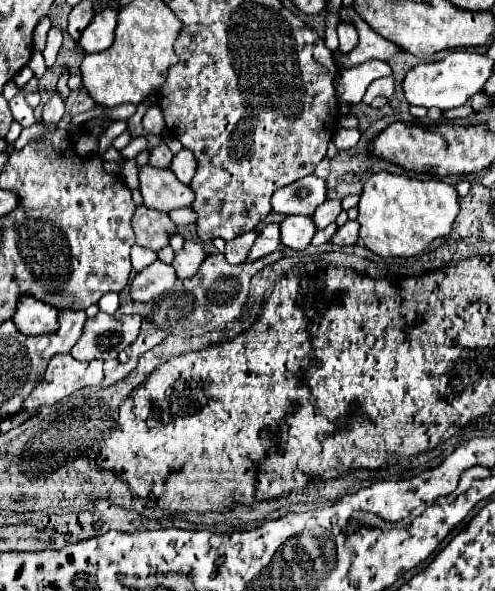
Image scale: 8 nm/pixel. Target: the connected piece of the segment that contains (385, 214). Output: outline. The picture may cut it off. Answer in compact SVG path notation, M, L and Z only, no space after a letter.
M375 173L365 181L359 199L359 239L371 253L379 257L413 257L433 239L445 237L459 213L457 191L443 181L421 181L407 175Z

